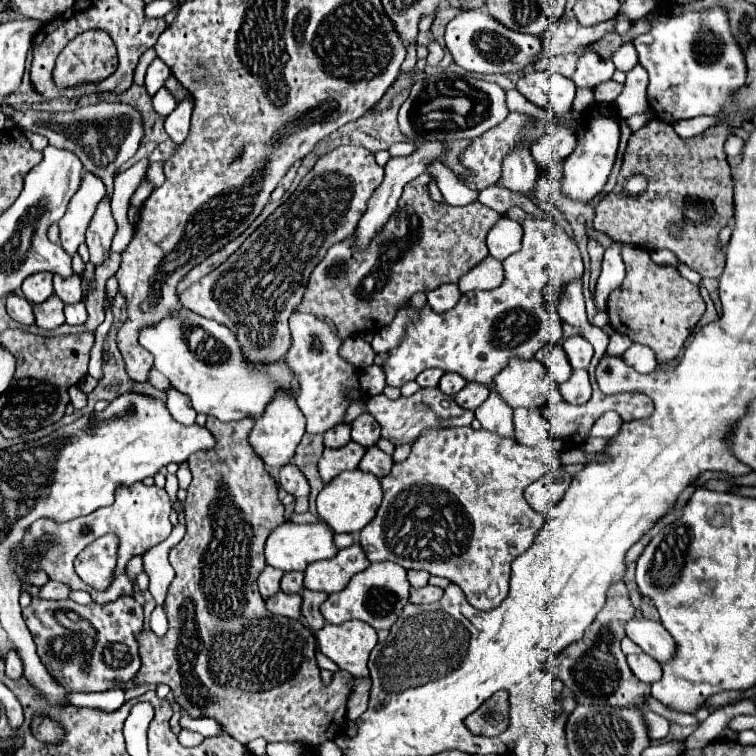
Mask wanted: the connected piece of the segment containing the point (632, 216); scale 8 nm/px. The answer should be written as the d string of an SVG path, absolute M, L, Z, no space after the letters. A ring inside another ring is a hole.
M651 120L633 132L615 188L595 206L593 228L607 232L615 242L627 242L645 250L669 248L703 278L719 278L725 256L715 250L715 242L719 230L733 218L733 184L723 152L729 124L739 126L739 120L719 122L693 138L681 138L671 124L661 120ZM633 172L643 172L651 180L651 190L643 198L627 198L623 192L623 182ZM669 222L681 222L685 226L681 238L669 234Z

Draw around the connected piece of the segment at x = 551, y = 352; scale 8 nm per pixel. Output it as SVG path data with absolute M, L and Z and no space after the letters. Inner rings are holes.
M549 344L549 346L541 348L535 354L535 358L547 366L547 370L551 372L551 376L553 376L553 380L557 384L563 384L571 376L571 372L573 372L573 368L569 366L567 354L561 348L561 344Z

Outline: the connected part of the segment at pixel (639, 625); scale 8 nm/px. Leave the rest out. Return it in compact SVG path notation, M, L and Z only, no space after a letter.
M633 618L629 620L625 630L627 630L627 636L659 664L667 664L669 660L673 660L677 644L673 636L669 636L659 622L647 620L647 618Z

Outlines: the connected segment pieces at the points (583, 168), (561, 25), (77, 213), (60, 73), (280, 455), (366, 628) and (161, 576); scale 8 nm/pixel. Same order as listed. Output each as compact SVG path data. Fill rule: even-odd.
M613 114L599 116L599 118L597 116L581 118L577 124L579 124L577 146L565 160L565 176L563 176L561 186L569 198L587 202L603 190L603 186L611 174L611 168L613 168L613 162L617 156L617 148L619 148L621 130L619 130L619 120L617 120L617 116L613 118Z
M559 20L543 36L543 54L541 58L551 58L567 52L575 52L587 44L593 44L601 34L615 30L617 20L605 20L597 26L581 26L577 20Z
M87 172L81 180L79 190L73 194L65 216L59 220L61 228L61 246L73 256L79 244L85 242L87 224L97 208L97 202L105 196L105 184L95 174Z
M91 30L67 44L67 52L61 52L53 70L53 80L57 86L75 86L81 82L97 82L101 78L107 78L113 68L117 68L117 52L115 44L109 38L109 34L101 30Z
M281 388L275 392L273 400L267 404L261 418L255 422L249 442L267 466L283 466L283 464L291 462L295 448L301 442L303 434L305 434L305 416L301 414L301 410L297 406L297 396L293 392Z
M349 620L339 626L325 624L317 632L317 644L341 670L359 678L369 678L367 660L377 644L377 632L369 624L361 620Z
M177 522L167 540L163 540L153 550L143 554L143 572L151 580L149 582L149 592L151 592L151 596L155 598L157 604L163 604L167 588L169 588L173 576L175 576L175 572L173 572L173 568L167 560L167 554L183 538L183 534L185 534L185 526Z

